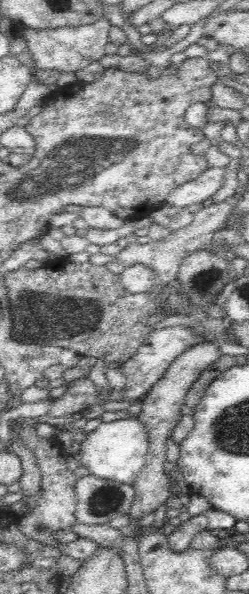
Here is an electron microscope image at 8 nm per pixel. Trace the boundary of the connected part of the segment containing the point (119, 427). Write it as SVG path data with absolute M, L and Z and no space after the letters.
M139 418L103 422L91 431L81 444L80 462L89 470L90 475L132 486L147 464L149 448L148 434Z

